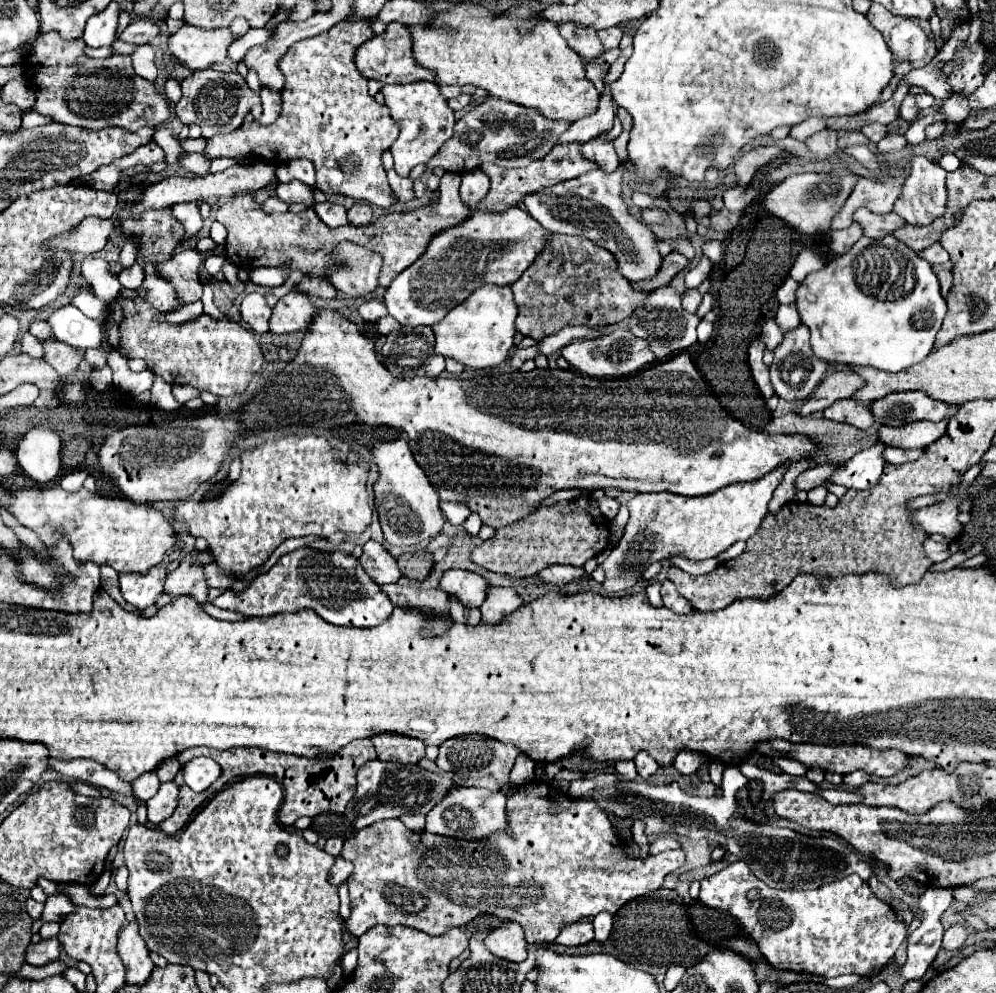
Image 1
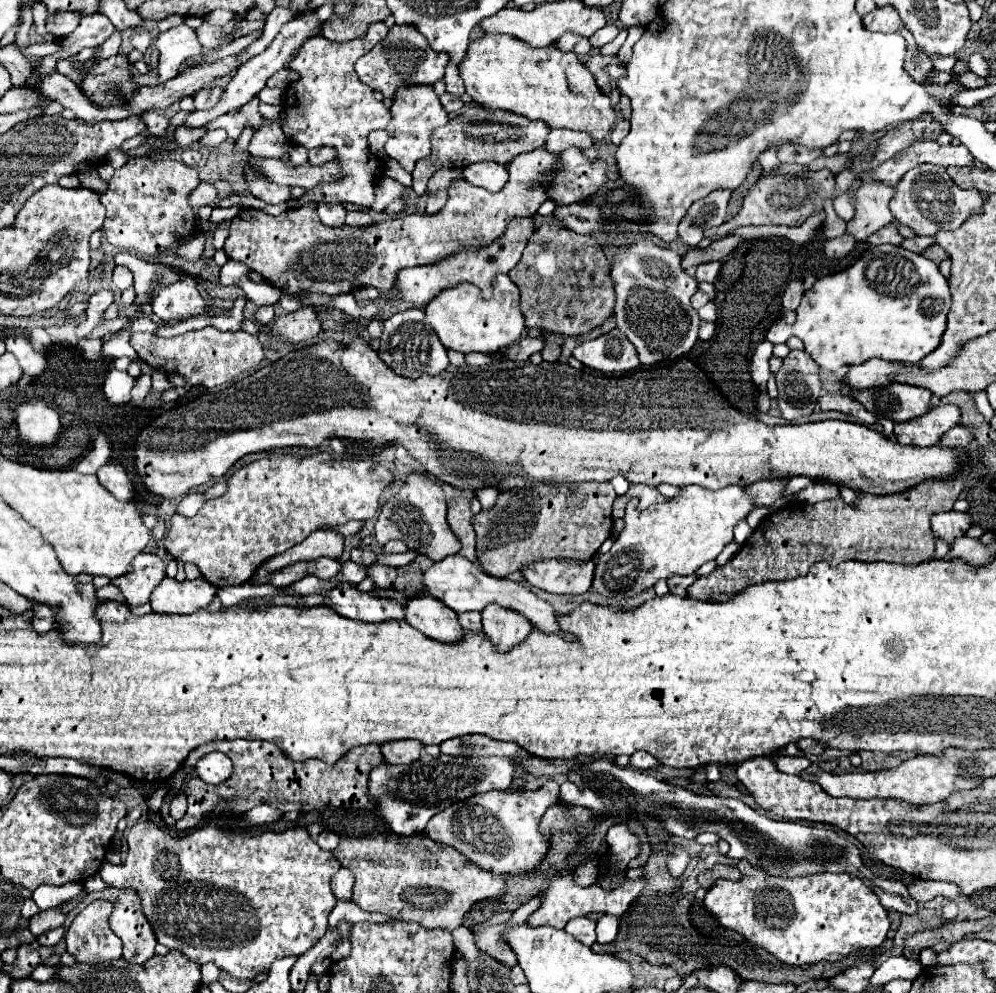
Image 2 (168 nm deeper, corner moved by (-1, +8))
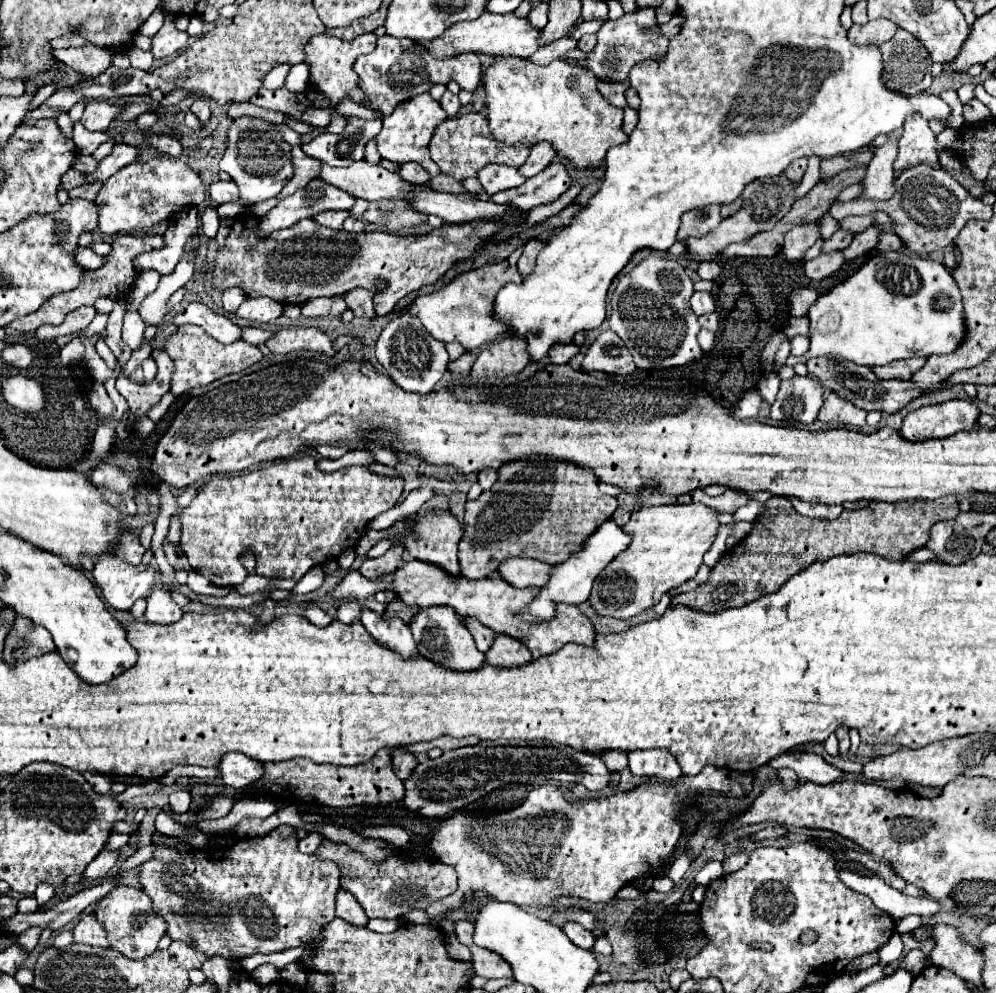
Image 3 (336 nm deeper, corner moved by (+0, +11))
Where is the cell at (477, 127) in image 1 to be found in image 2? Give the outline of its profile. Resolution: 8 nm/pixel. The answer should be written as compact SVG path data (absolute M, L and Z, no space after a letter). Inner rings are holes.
M469 107L455 119L451 119L447 125L433 131L433 155L429 159L423 159L413 169L413 187L419 195L425 195L427 181L433 177L437 169L463 169L471 163L479 161L497 161L501 165L511 163L521 153L535 151L545 145L549 129L543 121L529 121L527 117L513 115L507 111L495 111L487 113L483 107Z

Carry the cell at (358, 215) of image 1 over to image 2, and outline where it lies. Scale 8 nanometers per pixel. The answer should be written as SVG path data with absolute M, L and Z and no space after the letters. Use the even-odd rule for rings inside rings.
M351 211L351 213L347 213L347 219L345 219L345 225L351 225L351 227L367 227L371 223L373 223L373 219L371 219L369 211Z

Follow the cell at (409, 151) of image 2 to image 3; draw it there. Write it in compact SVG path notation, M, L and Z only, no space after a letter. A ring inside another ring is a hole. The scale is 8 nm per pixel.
M428 92L414 96L410 100L404 100L398 104L398 108L386 116L382 120L382 132L376 136L376 146L378 152L384 160L396 162L396 164L406 164L406 162L420 162L432 176L442 174L440 168L436 166L436 162L430 158L428 154L428 142L432 138L432 132L438 124L442 124L442 120L446 120L448 114L442 110L440 102L436 102Z

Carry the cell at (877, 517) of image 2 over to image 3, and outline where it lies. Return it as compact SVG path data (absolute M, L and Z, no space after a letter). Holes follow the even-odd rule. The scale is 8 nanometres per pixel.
M774 496L766 502L766 512L754 520L752 534L746 536L732 552L726 552L710 570L708 582L692 592L674 596L672 602L702 612L720 612L776 592L790 576L798 574L816 560L824 562L838 554L856 552L872 552L888 560L902 560L914 550L926 546L932 524L950 520L958 512L958 498L944 496L940 500L870 502L862 510L844 510L836 520L818 520L794 512L788 498Z

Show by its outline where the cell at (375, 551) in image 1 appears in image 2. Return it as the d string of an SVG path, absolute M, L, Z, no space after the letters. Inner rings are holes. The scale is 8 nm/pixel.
M373 565L367 571L367 577L373 579L377 589L391 589L391 583L395 581L395 569L387 565Z

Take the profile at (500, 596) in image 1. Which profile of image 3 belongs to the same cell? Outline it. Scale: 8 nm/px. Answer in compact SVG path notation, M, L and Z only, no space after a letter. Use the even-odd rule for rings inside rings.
M496 634L494 644L486 652L486 662L494 666L512 668L512 666L522 666L530 660L532 660L530 650L520 640L506 636L506 634Z

